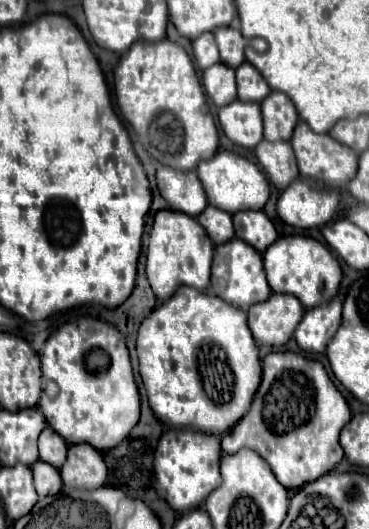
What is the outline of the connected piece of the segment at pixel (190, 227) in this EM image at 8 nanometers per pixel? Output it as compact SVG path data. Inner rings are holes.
M159 210L149 234L147 248L147 278L155 296L165 302L173 296L179 284L189 284L197 290L207 290L210 284L210 272L213 259L213 242L205 236L201 224L195 218L185 216L183 212Z

